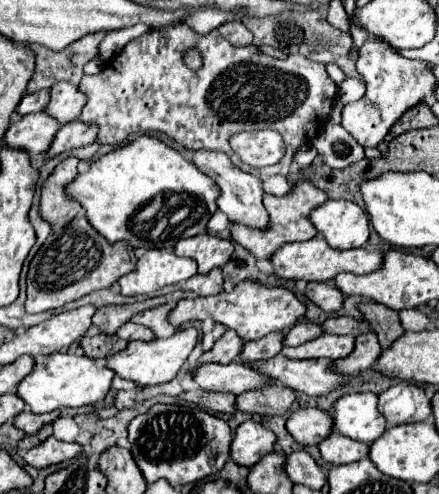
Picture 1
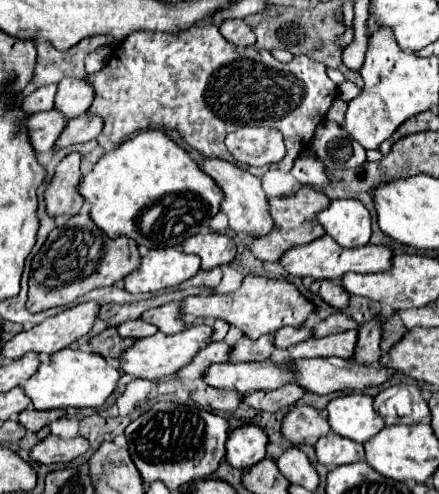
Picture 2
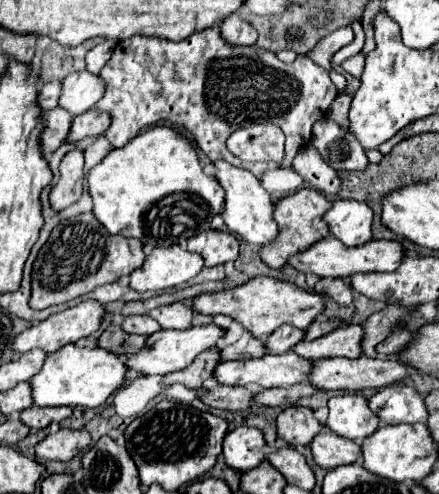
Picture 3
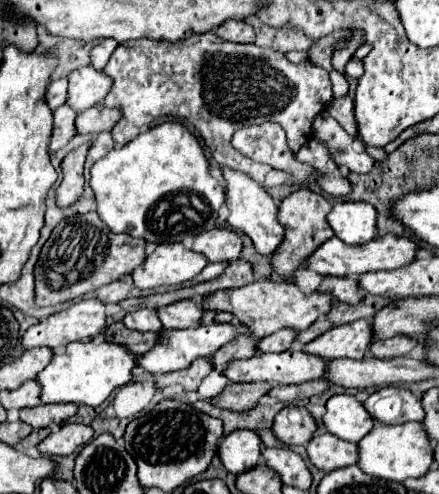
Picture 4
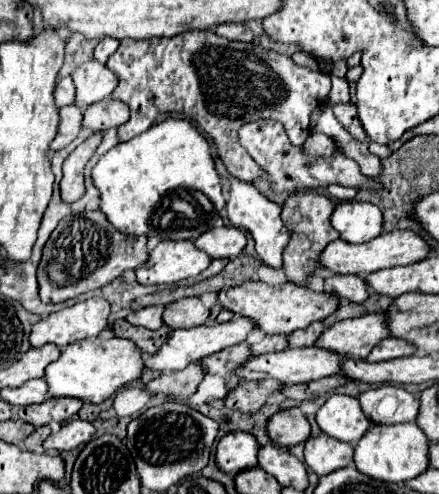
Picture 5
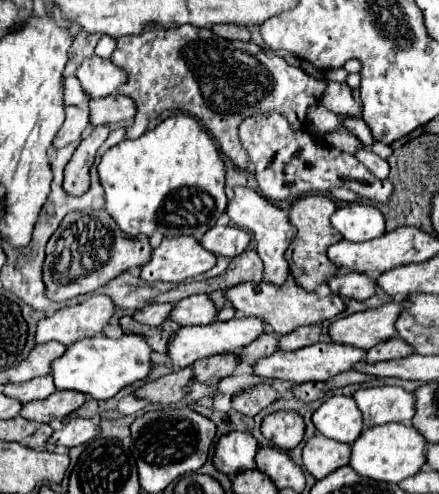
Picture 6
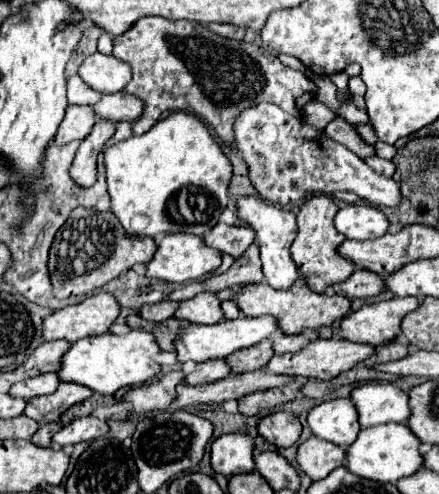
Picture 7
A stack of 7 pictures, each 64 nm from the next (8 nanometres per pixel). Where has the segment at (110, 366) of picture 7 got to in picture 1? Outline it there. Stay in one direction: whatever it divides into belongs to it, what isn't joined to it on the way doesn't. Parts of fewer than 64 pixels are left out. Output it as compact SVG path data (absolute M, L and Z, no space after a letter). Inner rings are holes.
M56 352L34 360L34 370L18 384L16 394L30 406L34 414L44 414L52 410L60 410L62 406L78 408L78 406L100 402L110 390L112 378L114 378L112 370L108 370L106 366L96 366L96 362L86 356Z

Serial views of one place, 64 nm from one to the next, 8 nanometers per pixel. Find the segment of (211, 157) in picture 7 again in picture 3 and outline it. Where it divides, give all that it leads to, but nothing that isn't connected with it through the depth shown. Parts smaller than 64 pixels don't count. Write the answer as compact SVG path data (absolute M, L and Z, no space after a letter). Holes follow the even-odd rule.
M154 126L134 140L130 140L124 148L114 148L108 152L108 156L98 162L90 172L88 172L88 194L94 200L94 216L104 224L104 228L110 234L122 234L130 238L142 240L144 246L186 246L186 240L190 236L196 236L200 232L210 230L210 218L220 214L222 204L224 204L224 190L220 188L216 178L210 178L204 174L194 146L180 136L176 130L168 126ZM152 210L160 210L156 218L150 220ZM190 218L190 220L188 220Z

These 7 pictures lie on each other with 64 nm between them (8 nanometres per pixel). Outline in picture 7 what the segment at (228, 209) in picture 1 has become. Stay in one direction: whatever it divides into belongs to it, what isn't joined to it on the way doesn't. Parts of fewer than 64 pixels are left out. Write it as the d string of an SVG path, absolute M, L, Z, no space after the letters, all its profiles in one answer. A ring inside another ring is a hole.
M238 196L236 198L236 216L240 222L244 222L246 226L252 226L252 230L256 232L266 282L276 290L290 288L298 280L296 264L290 258L290 244L296 238L296 212L274 206L258 196Z

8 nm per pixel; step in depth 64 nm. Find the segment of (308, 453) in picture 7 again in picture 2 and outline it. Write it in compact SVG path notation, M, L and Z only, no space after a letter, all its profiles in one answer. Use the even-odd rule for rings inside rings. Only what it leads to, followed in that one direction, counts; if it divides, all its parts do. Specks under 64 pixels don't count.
M334 432L320 438L314 448L316 448L318 462L322 462L324 466L330 466L330 468L340 466L340 464L358 462L364 456L362 444L358 444L354 440L346 440L344 436L338 436Z

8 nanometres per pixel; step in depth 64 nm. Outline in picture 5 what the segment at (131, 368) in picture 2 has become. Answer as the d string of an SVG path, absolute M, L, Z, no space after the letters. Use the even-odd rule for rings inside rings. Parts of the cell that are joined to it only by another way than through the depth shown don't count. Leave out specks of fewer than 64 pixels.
M234 316L230 322L224 324L204 324L204 326L196 326L196 328L186 328L186 330L174 330L170 332L168 340L160 346L160 352L146 356L144 358L144 366L156 372L170 372L170 370L184 370L188 364L202 360L204 356L210 356L214 352L220 352L228 346L240 344L246 340L248 332L254 330L254 324L250 318L242 318L242 316Z

